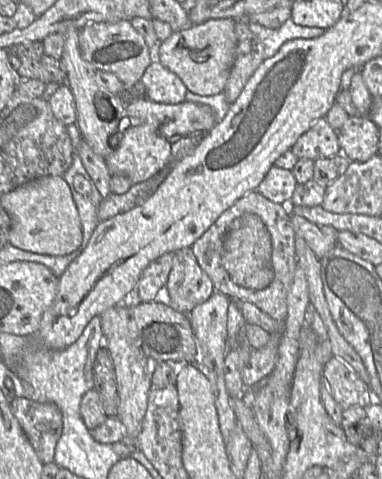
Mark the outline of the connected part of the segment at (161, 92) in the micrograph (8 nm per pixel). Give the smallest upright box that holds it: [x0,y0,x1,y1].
[140,61,187,104]

